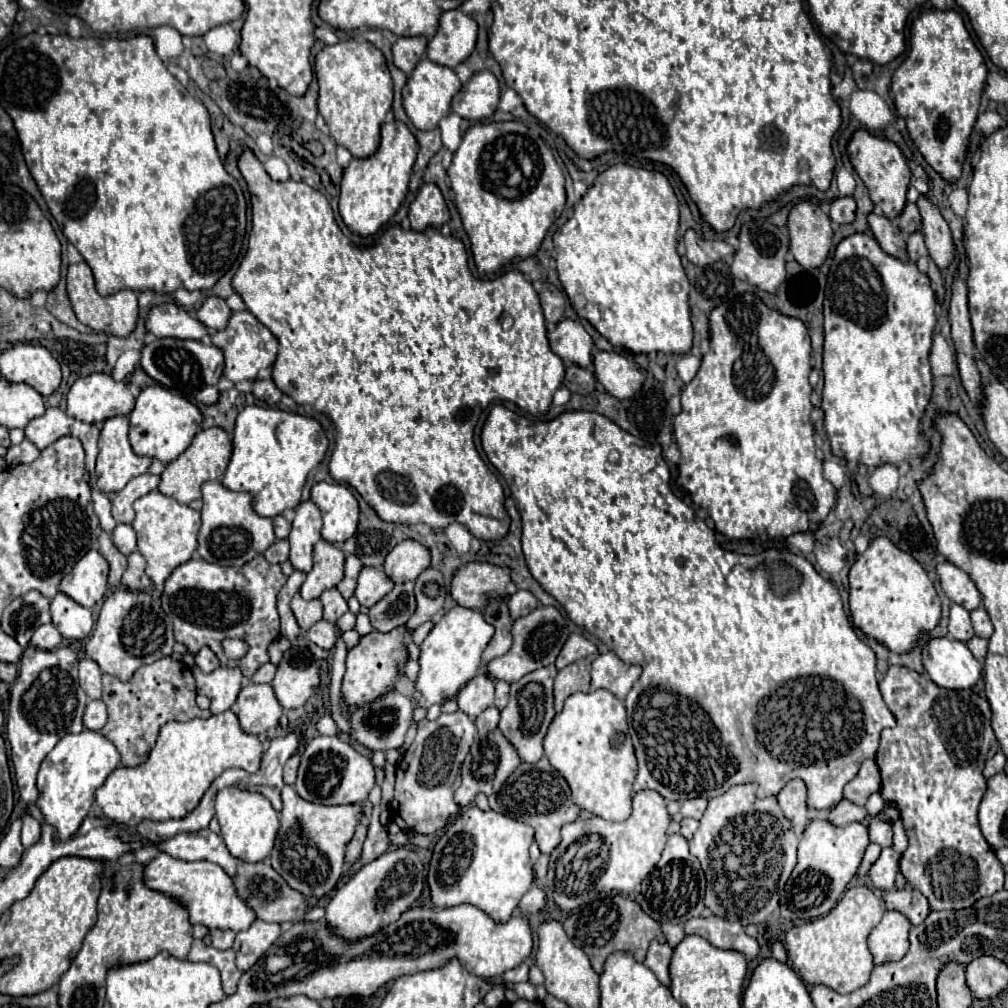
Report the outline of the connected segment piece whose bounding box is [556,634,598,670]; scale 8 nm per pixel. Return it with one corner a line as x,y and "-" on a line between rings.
570,634
562,652
556,658
556,668
562,670
564,666
568,666
580,658
588,658
588,656
596,656
596,654
598,654
598,648
588,638
580,636
580,634

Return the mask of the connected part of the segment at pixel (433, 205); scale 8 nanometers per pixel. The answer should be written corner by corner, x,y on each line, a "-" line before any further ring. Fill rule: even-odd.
426,182
420,192
416,194
414,202
410,204
410,226
414,230
424,230
428,226
436,226
436,224
444,224
448,222
450,214
444,202
444,196
440,192
440,188
434,182

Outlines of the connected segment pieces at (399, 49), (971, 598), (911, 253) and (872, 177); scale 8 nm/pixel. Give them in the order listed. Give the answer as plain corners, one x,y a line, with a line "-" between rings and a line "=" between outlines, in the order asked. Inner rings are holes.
400,36
392,46
394,66
398,66
404,74
410,74
418,60
426,52
426,36
=
944,560
944,562
940,562
940,564
936,566
936,572
938,572
938,576
940,576
940,586
942,586
944,594
946,594
952,602
964,606
968,612
980,606
982,596
980,596
978,588
974,586
972,578
970,578
962,568
958,568
958,566
954,566
952,562
=
920,232
910,234
910,236
908,236
908,258
910,258
912,262
916,262
920,256
926,256
926,254
928,254
928,250
926,250
926,246
924,246
922,234
920,234
=
860,128
852,134
846,150
848,150
848,158
850,158
856,174
866,184
874,206
886,218
896,218
904,208
906,190
908,190
908,184
910,184
910,168
906,164
904,154
900,152
900,148
892,140
888,140
884,136
870,134
870,130

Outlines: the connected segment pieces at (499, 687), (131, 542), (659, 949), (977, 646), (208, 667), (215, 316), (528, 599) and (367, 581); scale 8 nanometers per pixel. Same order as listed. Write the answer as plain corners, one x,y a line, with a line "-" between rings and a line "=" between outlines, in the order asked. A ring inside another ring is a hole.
496,680
496,706
502,710
508,702
508,690
510,690
510,684
508,682
502,682
502,680
=
118,524
112,532
112,540
124,556
128,556
130,552
136,550
136,532
130,524
=
652,940
650,942
650,948
648,948
648,954
646,954
646,960
644,960
644,964
656,974
656,978
664,986
670,984
670,976
668,976
670,956
672,956
672,946
668,942
660,944
658,940
=
974,636
966,642
966,646
970,648
970,652
974,654
974,658
978,658
978,662
984,662
986,658
986,650
988,650
988,640
980,638
980,636
=
202,646
202,650
198,650
194,654
194,662
202,672
212,672
212,670
216,670
220,666
216,654
208,646
=
210,296
204,300
204,304
196,310
196,318
208,328
208,330
222,330
230,318
232,310
226,306
226,302
218,296
=
518,590
516,594
510,596
508,600
508,608
510,608
510,618
518,620
522,616
526,616
530,610
534,610
538,604
538,600
528,592
528,590
=
364,566
360,576
358,576
358,586
356,586
356,598
364,606
374,606
378,600
382,600
390,590
394,588
394,582
390,576
384,572
384,568
374,568
374,566

